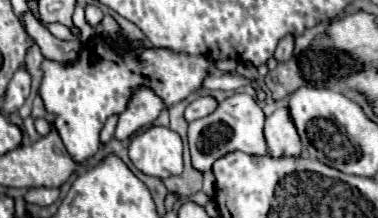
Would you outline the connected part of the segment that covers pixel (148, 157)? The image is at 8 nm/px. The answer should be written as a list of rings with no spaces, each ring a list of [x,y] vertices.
[[[152,126],[130,140],[132,164],[154,178],[178,176],[184,170],[182,140],[176,132],[162,126]]]

